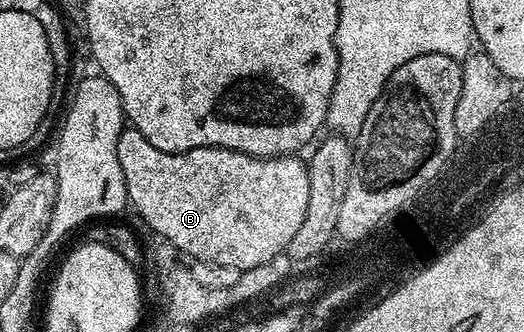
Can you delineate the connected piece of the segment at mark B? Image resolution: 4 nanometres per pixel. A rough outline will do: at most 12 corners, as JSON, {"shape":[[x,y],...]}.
{"shape":[[118,136],[131,209],[181,255],[241,272],[310,204],[296,156],[171,154]]}

